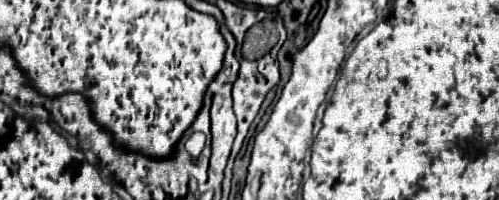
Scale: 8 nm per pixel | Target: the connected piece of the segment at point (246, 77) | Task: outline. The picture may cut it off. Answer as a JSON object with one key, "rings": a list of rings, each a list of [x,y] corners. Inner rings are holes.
{"rings":[[[269,54],[257,62],[257,66],[241,66],[237,80],[233,82],[233,102],[235,102],[235,116],[237,116],[237,138],[235,148],[243,144],[251,122],[255,120],[265,94],[279,82],[279,62]],[[269,64],[277,66],[277,74],[269,74]]]}

